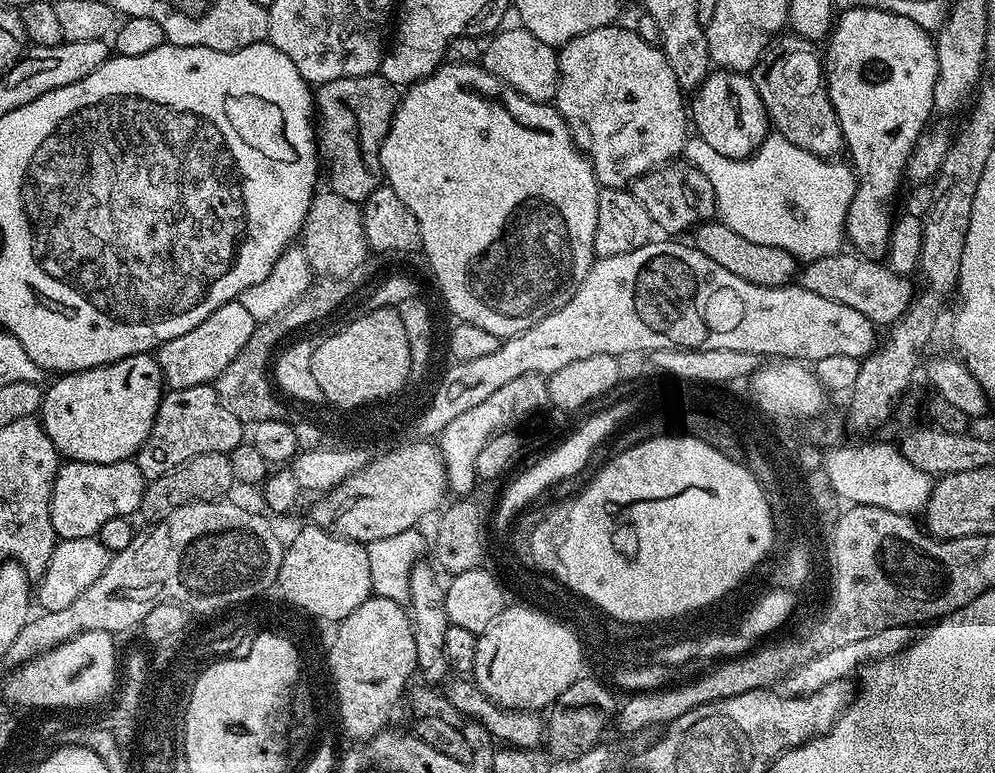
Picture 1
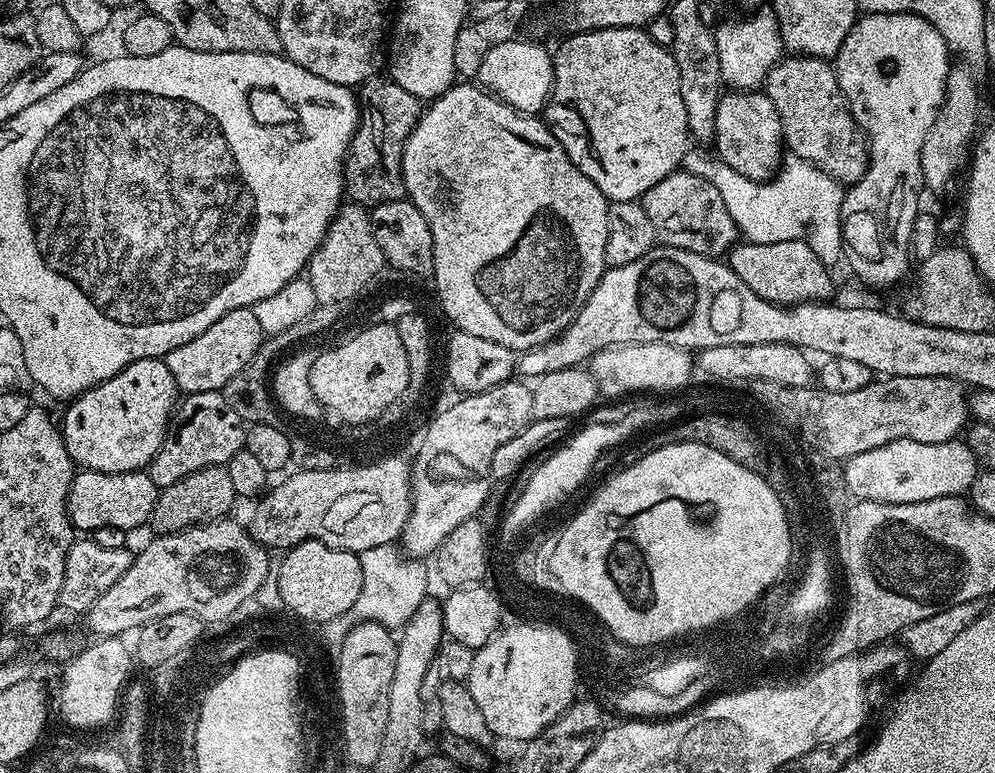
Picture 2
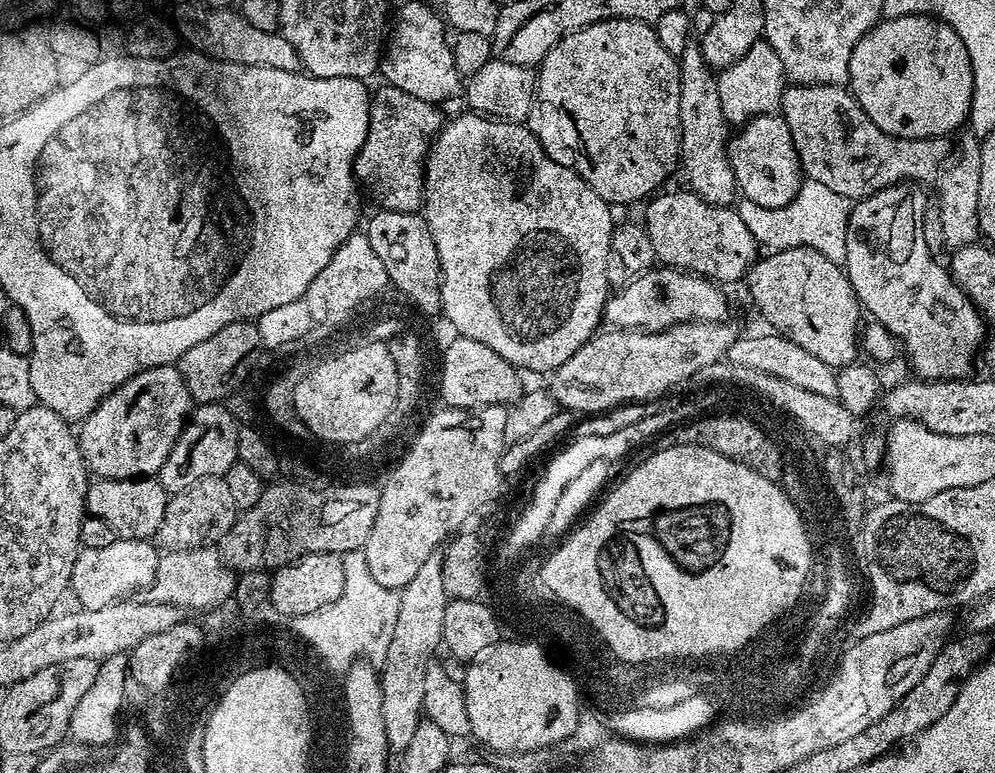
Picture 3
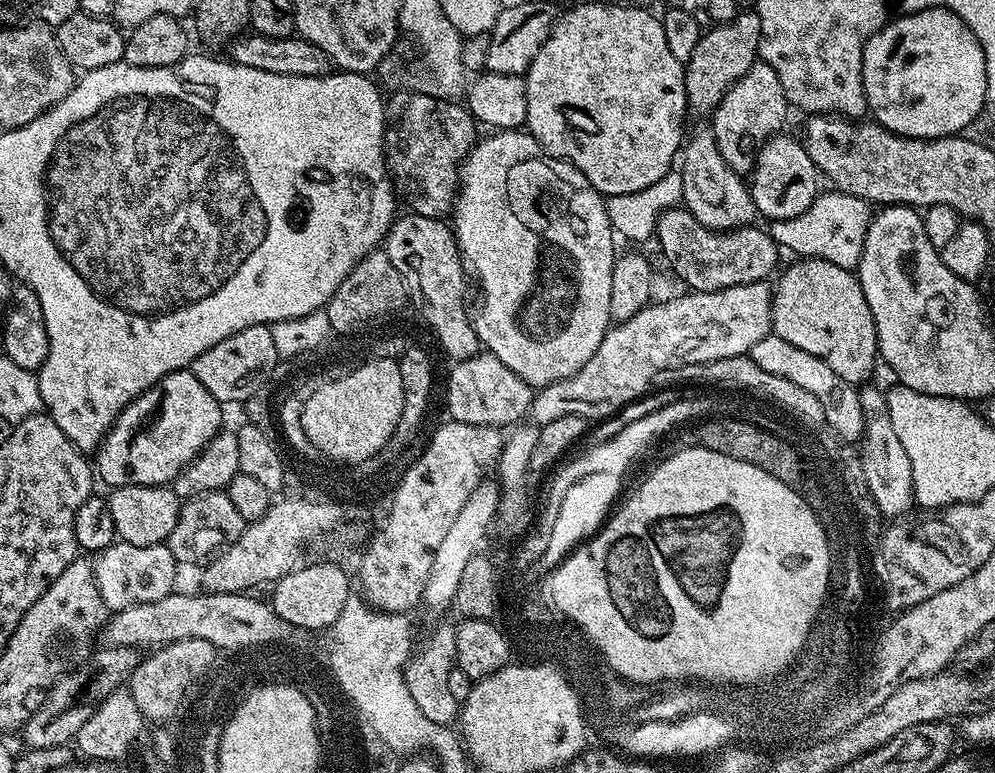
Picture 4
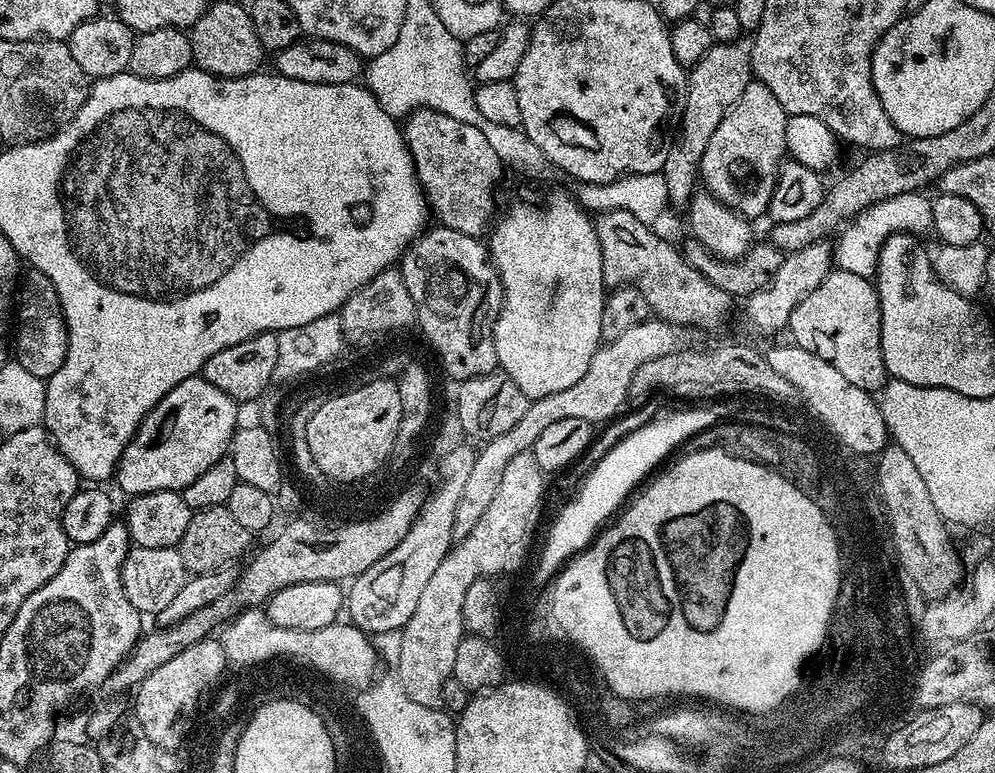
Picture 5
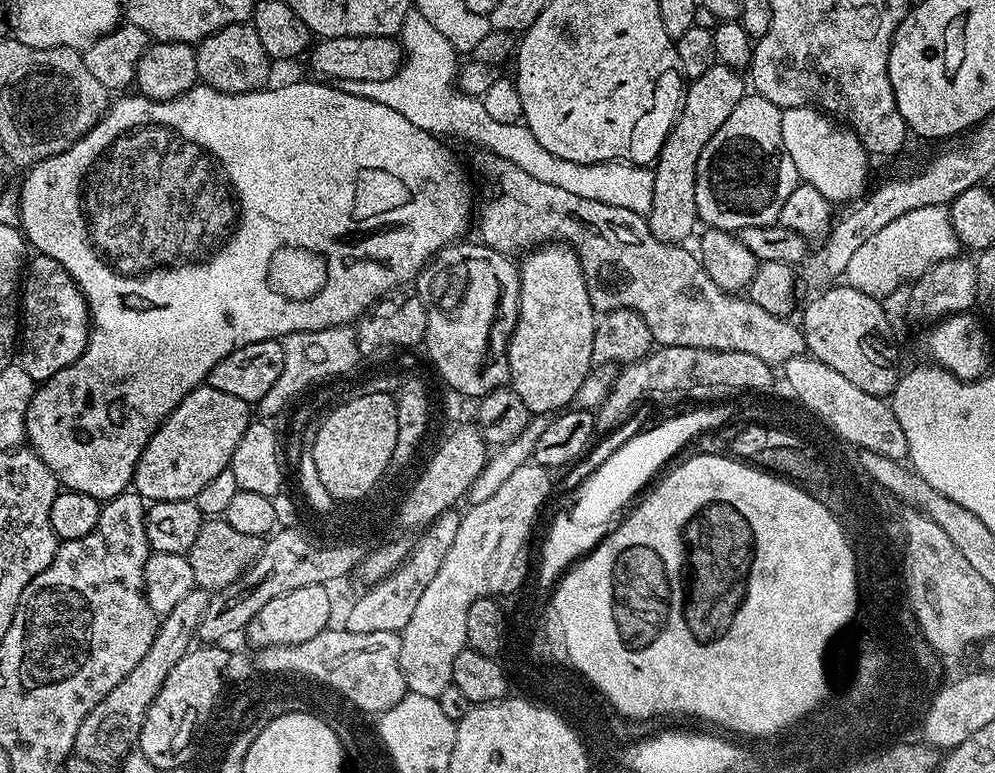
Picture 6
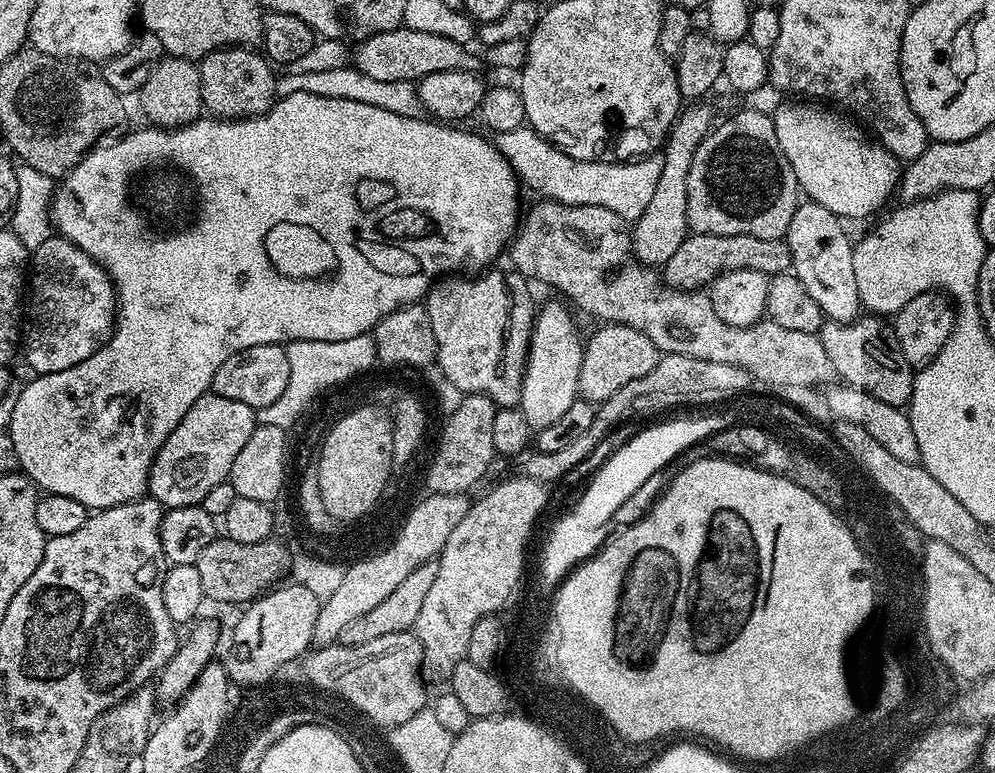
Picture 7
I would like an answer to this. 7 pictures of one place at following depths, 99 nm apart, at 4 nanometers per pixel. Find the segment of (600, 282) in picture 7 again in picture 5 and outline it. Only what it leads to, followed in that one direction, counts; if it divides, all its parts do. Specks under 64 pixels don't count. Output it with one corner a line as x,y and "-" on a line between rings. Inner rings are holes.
417,108
409,112
403,121
402,131
416,167
420,189
424,191
424,199
428,201
435,219
437,216
440,219
437,221
443,227
458,230
458,234
483,237
494,220
492,211
496,208
496,183
500,175
506,172
505,164
500,161
498,154
494,154
486,134
482,134
478,126
470,126
470,122
458,122
458,118
450,118
450,114
429,108
-
626,210
599,213
594,223
598,234
598,246
602,250
602,274
609,289
631,286
642,290
642,298
646,298
649,309
659,319
665,320
668,324
683,326
685,329
716,328
727,318
728,311
734,304
733,297
728,296
726,290
718,290
714,282
698,274
698,270
694,270
694,266
686,262
683,251
679,247
675,248
666,237
659,236
655,232
655,227
638,222
638,218
634,218
634,214

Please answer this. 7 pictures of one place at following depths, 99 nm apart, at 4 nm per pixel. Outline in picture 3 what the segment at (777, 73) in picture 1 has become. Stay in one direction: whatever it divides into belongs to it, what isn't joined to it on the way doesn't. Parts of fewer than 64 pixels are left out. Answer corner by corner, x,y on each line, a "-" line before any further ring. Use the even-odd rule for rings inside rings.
789,83
778,112
786,126
790,126
803,175
822,182
822,186
834,190
834,194
842,194
849,202
895,189
899,180
935,181
950,156
948,136
911,140
886,134
886,130
870,122
851,91
838,84

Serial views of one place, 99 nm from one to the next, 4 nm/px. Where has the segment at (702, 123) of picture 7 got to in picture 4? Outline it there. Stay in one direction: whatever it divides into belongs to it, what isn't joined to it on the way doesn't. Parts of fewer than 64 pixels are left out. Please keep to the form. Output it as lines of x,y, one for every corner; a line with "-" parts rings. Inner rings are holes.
741,10
735,18
725,24
717,24
701,35
694,54
690,54
688,63
684,65
684,85
686,86
686,98
688,99
688,112
707,117
715,112
716,107
722,102
726,90
738,82
750,70
750,66
757,63
760,55
760,39
762,38
762,22
754,10

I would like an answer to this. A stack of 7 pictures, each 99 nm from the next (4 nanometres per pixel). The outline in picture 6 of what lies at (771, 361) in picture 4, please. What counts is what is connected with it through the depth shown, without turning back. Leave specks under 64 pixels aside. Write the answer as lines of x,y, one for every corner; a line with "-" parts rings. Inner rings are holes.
807,355
790,358
782,365
784,380
792,387
792,392
797,401
808,411
823,421
828,428
845,444
851,444
857,450
865,450
874,454
882,454
891,460
901,462
908,460
908,447
906,434
894,418
891,403
883,396
866,394
866,390
858,390
851,382
846,382
838,370
830,370
815,358

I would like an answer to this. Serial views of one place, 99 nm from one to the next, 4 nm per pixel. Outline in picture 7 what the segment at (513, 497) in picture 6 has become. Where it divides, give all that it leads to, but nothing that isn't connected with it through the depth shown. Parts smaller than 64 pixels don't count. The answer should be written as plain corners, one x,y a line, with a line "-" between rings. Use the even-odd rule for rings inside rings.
516,474
513,480
504,480
497,488
490,489
477,504
475,501
469,507
466,518
462,518
462,522
454,526
454,534
446,538
446,546
436,560
438,574
422,602
422,611
418,614
414,629
424,651
423,671
429,677
451,677
454,666
458,666
458,662
465,660
468,655
470,633
474,631
476,618
482,616
483,612
496,608
512,590
520,572
523,536
526,535
530,523
538,522
540,510
548,502
548,492
549,489
537,480

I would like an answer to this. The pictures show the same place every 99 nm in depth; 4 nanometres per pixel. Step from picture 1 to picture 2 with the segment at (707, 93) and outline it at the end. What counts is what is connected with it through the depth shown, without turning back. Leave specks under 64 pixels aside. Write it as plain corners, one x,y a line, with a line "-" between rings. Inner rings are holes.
760,90
725,91
714,118
715,144
715,155
726,166
738,170
738,174
751,180
771,180
779,172
786,155
782,122
778,118
778,110
774,110
774,102
770,102
770,98

